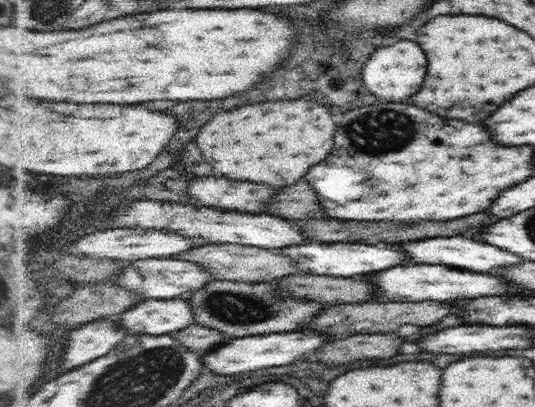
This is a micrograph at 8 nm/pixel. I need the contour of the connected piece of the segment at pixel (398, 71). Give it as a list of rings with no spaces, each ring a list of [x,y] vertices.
[[[405,39],[393,47],[379,49],[365,69],[365,81],[367,81],[369,89],[379,97],[387,97],[389,101],[405,101],[409,97],[413,97],[415,93],[419,93],[427,75],[429,75],[427,53],[417,41],[409,41],[409,39]]]

